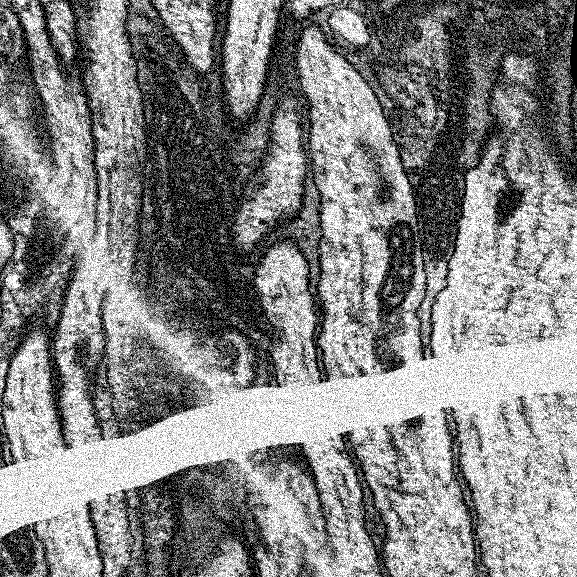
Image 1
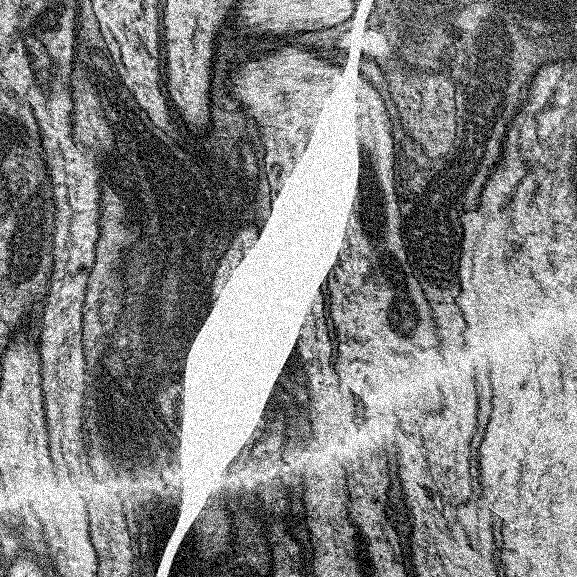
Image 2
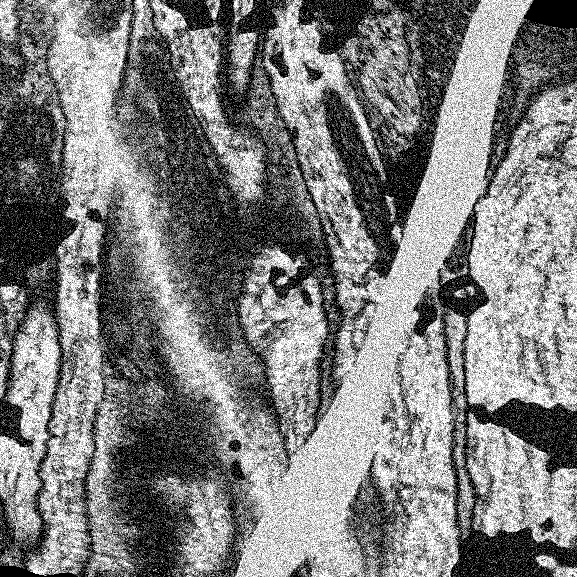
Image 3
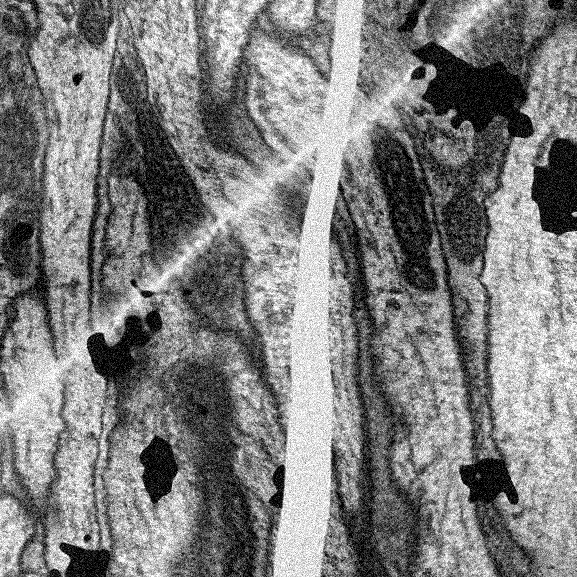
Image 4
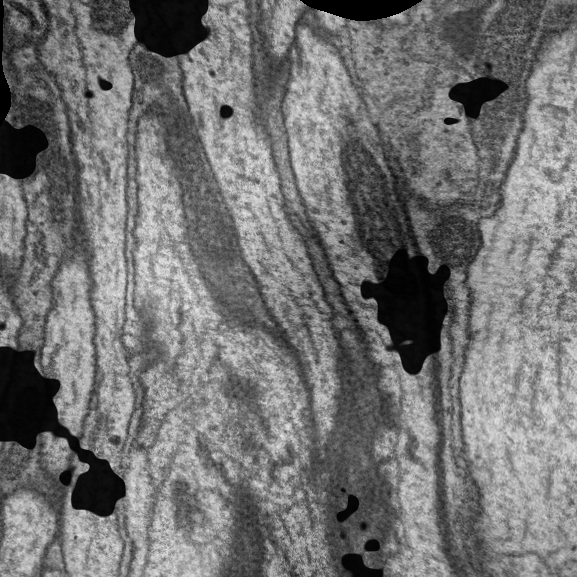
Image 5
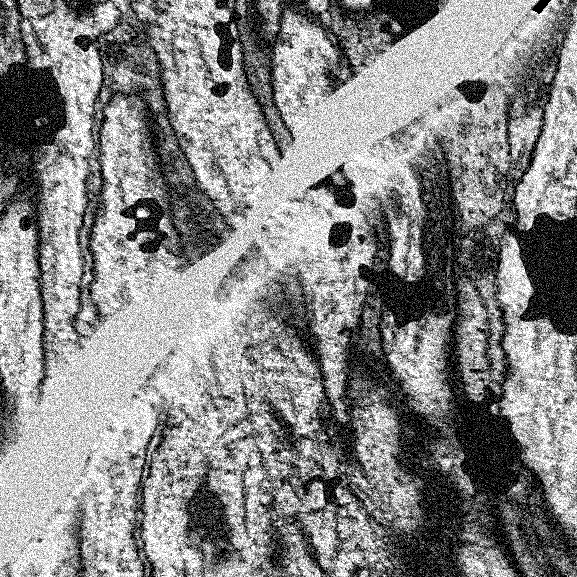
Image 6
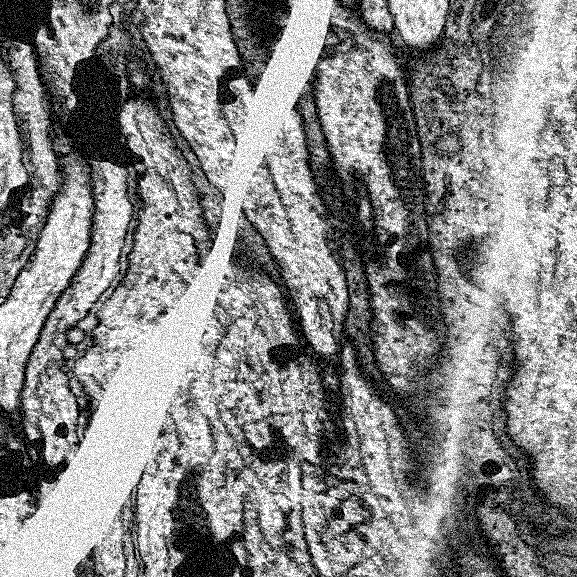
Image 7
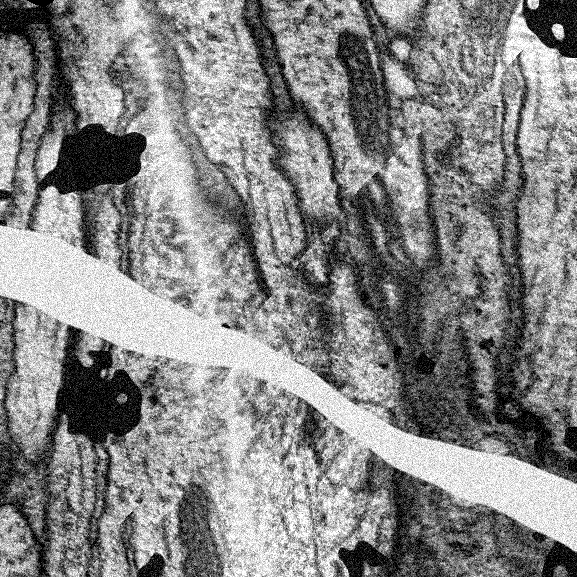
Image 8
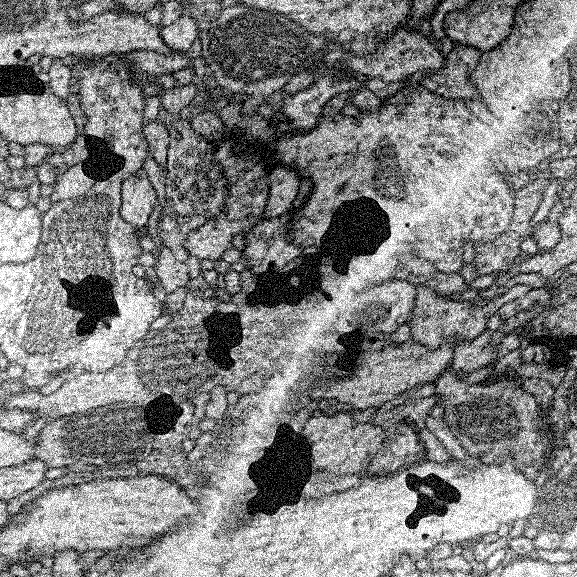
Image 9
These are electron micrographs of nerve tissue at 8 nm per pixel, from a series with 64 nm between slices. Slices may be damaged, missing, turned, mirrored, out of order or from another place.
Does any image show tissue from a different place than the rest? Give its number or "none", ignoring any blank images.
9

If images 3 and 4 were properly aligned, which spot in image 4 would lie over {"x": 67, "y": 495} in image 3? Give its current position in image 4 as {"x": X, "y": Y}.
{"x": 83, "y": 485}

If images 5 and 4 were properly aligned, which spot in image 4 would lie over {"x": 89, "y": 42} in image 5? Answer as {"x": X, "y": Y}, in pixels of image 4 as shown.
{"x": 80, "y": 48}

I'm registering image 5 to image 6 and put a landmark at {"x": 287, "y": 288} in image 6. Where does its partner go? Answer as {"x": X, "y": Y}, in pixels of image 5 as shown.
{"x": 246, "y": 282}

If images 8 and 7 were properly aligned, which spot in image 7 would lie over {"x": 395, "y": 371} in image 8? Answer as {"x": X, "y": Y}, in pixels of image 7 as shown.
{"x": 404, "y": 431}

